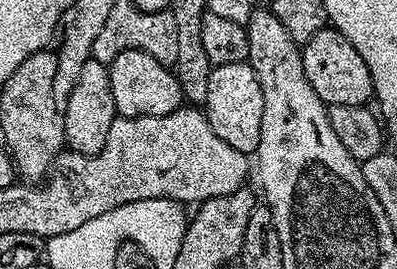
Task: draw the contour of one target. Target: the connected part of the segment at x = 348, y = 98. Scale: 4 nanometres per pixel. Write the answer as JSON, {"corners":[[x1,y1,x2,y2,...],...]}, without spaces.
{"corners":[[326,28,315,32,311,40,301,46,303,56,303,72,307,72,307,80,311,80,311,88,323,100,326,107,339,104,366,105,373,98,373,81,371,72,367,72,367,64,363,64,363,56,355,52,351,40,338,30]]}

